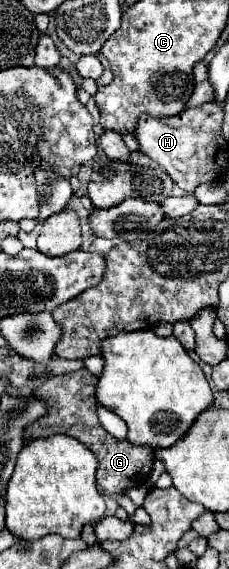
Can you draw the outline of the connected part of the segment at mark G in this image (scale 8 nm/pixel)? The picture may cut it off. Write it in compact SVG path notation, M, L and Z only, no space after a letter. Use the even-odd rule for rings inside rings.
M81 368L77 372L69 372L69 374L61 374L61 376L53 376L53 378L45 380L37 388L37 394L41 394L41 398L47 400L51 410L49 410L47 416L39 418L33 426L27 428L25 438L27 440L47 438L51 434L73 436L79 442L83 442L99 458L97 484L103 486L105 492L119 494L121 490L127 490L129 486L131 488L135 488L139 484L143 486L145 484L145 472L143 472L145 462L147 462L147 476L153 470L153 450L135 446L127 440L117 440L99 424L95 386L97 386L97 378L87 368Z

